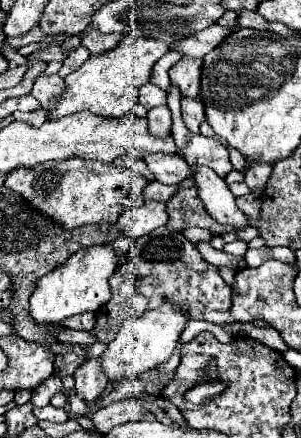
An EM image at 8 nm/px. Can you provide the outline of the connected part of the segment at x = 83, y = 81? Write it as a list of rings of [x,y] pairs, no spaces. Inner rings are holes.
[[[125,36],[115,50],[89,58],[79,70],[71,72],[65,78],[65,90],[57,98],[53,98],[51,108],[47,108],[47,120],[57,120],[81,110],[87,110],[105,118],[119,118],[129,114],[137,104],[139,88],[149,82],[153,64],[165,52],[167,52],[167,44],[161,40]]]

